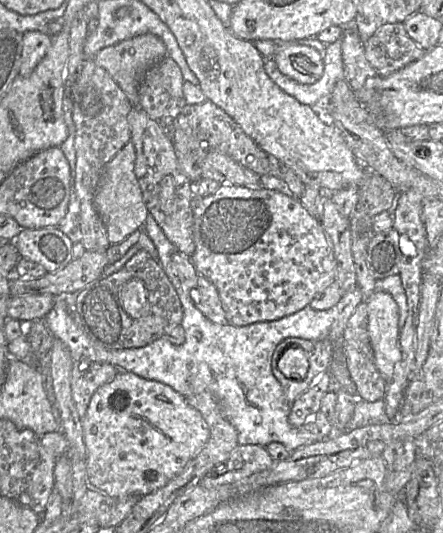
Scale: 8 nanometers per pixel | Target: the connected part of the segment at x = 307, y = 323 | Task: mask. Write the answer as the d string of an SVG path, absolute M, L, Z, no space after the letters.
M148 212L144 231L156 247L158 262L172 283L182 305L181 327L185 332L185 342L180 346L159 338L140 348L113 350L95 343L75 322L70 312L70 297L56 297L52 310L44 318L44 323L55 338L69 349L74 361L88 359L92 362L109 363L120 371L131 372L144 379L157 381L175 390L183 397L203 391L211 392L218 400L226 419L238 433L239 445L267 446L271 442L282 444L289 452L310 444L308 434L289 424L291 404L287 401L280 383L271 369L271 357L276 346L287 338L301 338L320 341L328 338L336 308L314 310L309 305L303 309L274 321L256 322L237 327L212 322L195 306L189 289L183 289L172 266L172 256L176 247Z

